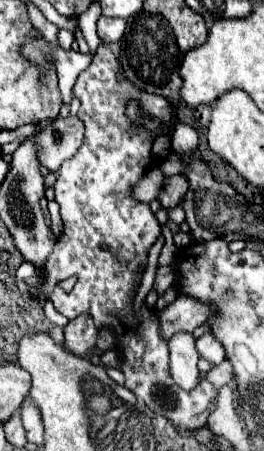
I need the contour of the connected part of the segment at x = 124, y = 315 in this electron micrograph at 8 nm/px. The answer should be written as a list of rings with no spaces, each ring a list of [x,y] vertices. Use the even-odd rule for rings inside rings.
[[[106,44],[98,46],[92,64],[78,76],[74,84],[74,96],[82,100],[78,118],[84,122],[86,132],[84,132],[84,142],[80,150],[74,154],[74,158],[66,160],[60,166],[56,184],[54,184],[54,192],[56,192],[54,200],[58,202],[60,212],[62,212],[64,234],[58,238],[56,248],[52,250],[52,256],[48,256],[48,260],[44,262],[44,272],[40,280],[36,278],[36,282],[28,282],[28,292],[34,300],[52,302],[54,308],[60,314],[64,314],[68,320],[74,320],[80,314],[88,314],[92,316],[98,330],[110,328],[116,336],[114,350],[118,352],[118,368],[126,376],[124,386],[130,392],[134,392],[134,396],[140,398],[154,414],[168,418],[174,426],[186,432],[194,432],[206,424],[212,412],[212,402],[216,400],[216,388],[206,378],[202,378],[200,384],[192,388],[192,392],[186,392],[184,388],[180,388],[168,372],[168,344],[160,336],[160,324],[156,322],[156,312],[148,312],[146,304],[142,304],[140,314],[134,312],[134,292],[140,286],[140,272],[146,268],[148,250],[160,238],[160,224],[156,222],[154,212],[150,210],[148,204],[142,204],[130,196],[132,186],[146,174],[152,162],[150,150],[152,150],[154,138],[148,132],[138,132],[138,128],[134,128],[130,120],[126,118],[124,110],[126,110],[126,102],[132,100],[134,96],[136,100],[140,98],[138,102],[144,108],[144,112],[168,124],[170,106],[162,96],[136,90],[136,86],[132,86],[130,80],[126,80],[116,56]],[[66,278],[76,278],[76,284],[70,292],[58,286]]]

